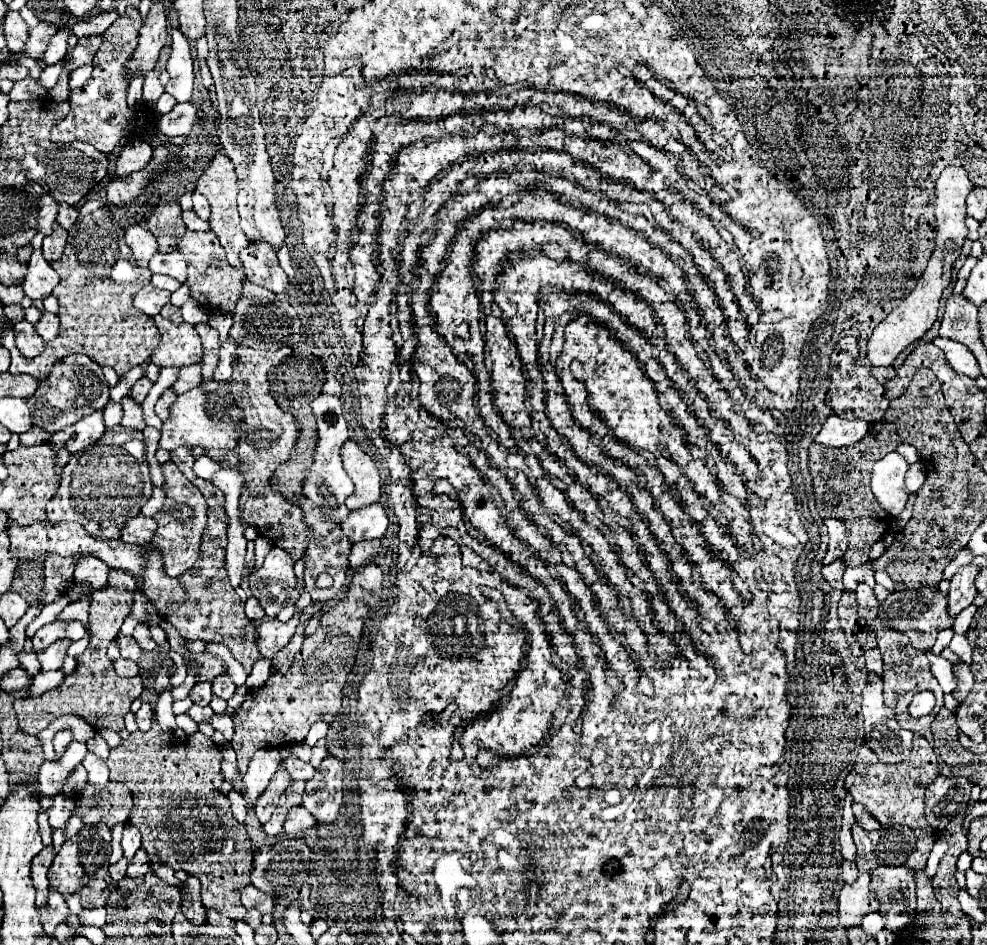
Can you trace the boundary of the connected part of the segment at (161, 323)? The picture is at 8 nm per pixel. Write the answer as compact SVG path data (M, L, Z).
M163 316L153 318L161 330L161 344L153 350L153 364L159 368L167 366L189 366L201 362L201 338L193 324L173 324Z

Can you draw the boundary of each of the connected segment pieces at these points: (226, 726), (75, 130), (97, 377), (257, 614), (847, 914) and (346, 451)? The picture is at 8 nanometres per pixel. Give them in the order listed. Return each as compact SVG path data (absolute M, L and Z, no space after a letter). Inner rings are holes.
M213 714L211 726L213 726L215 730L219 730L219 732L225 736L227 742L233 738L233 720L231 720L227 714Z
M129 8L125 16L117 18L103 34L103 44L93 58L93 74L83 88L75 88L69 94L69 114L51 130L51 142L71 144L75 140L93 144L99 152L113 152L123 136L139 136L151 126L151 118L139 106L131 108L127 104L127 62L137 48L137 34L141 28L141 16L137 8Z
M71 354L61 360L57 360L47 374L39 382L37 392L27 398L29 410L33 412L33 424L47 430L47 432L59 432L83 416L89 416L95 410L103 410L109 402L109 386L103 376L103 368L91 360L87 354Z
M247 598L247 602L245 602L245 614L251 618L251 620L263 620L265 618L265 610L261 608L261 604L259 604L259 600L257 598Z
M859 874L859 878L853 884L847 884L841 888L839 894L839 910L837 918L843 928L859 926L863 916L869 912L877 912L879 904L869 892L869 874Z
M347 440L341 448L343 468L355 484L355 492L345 500L349 510L361 510L379 502L381 498L381 478L373 460L353 442Z

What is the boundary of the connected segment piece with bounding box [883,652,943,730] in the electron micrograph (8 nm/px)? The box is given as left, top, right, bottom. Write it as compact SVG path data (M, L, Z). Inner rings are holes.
M923 652L909 654L915 658L907 658L909 666L907 670L883 670L883 696L885 704L895 712L895 718L901 728L907 730L929 730L935 714L943 708L943 690L939 688L937 680L929 672L929 662L925 660ZM913 660L913 664L911 664ZM931 690L937 698L937 704L929 716L923 716L919 720L911 718L907 712L907 706L915 692Z

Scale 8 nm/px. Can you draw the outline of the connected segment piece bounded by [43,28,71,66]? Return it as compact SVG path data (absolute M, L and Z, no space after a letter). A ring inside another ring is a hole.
M61 28L61 30L57 30L57 34L51 38L51 44L49 44L49 48L45 50L45 54L43 54L43 58L45 58L45 64L57 64L59 60L63 60L65 58L65 54L67 54L67 38L69 38L69 34L71 34L71 28Z

